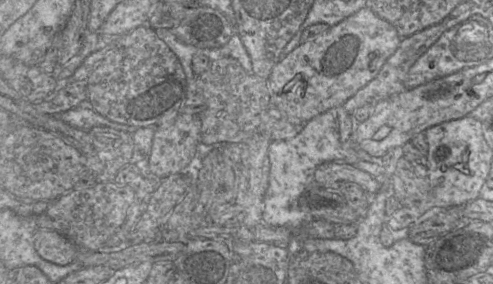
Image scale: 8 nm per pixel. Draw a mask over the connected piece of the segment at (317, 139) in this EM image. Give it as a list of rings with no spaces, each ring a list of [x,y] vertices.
[[[332,112],[321,113],[304,123],[303,129],[288,140],[271,141],[268,148],[270,164],[268,187],[263,200],[262,223],[272,227],[299,227],[314,220],[303,204],[303,193],[314,185],[315,169],[325,162],[344,162],[368,173],[376,179],[383,178],[381,164],[360,160],[354,148],[346,148],[334,127],[335,116]]]

